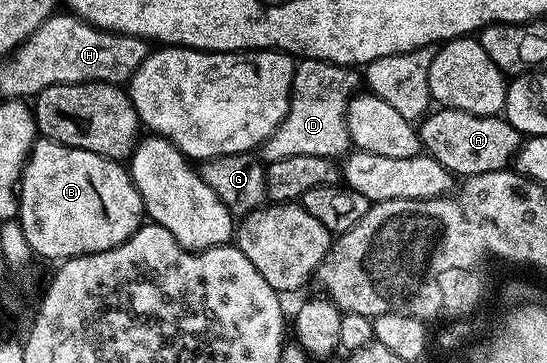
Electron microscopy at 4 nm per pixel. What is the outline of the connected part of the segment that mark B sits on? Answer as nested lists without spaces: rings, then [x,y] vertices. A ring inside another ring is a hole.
[[[40,137],[21,167],[17,219],[35,256],[62,260],[123,242],[141,224],[143,201],[122,161]]]

